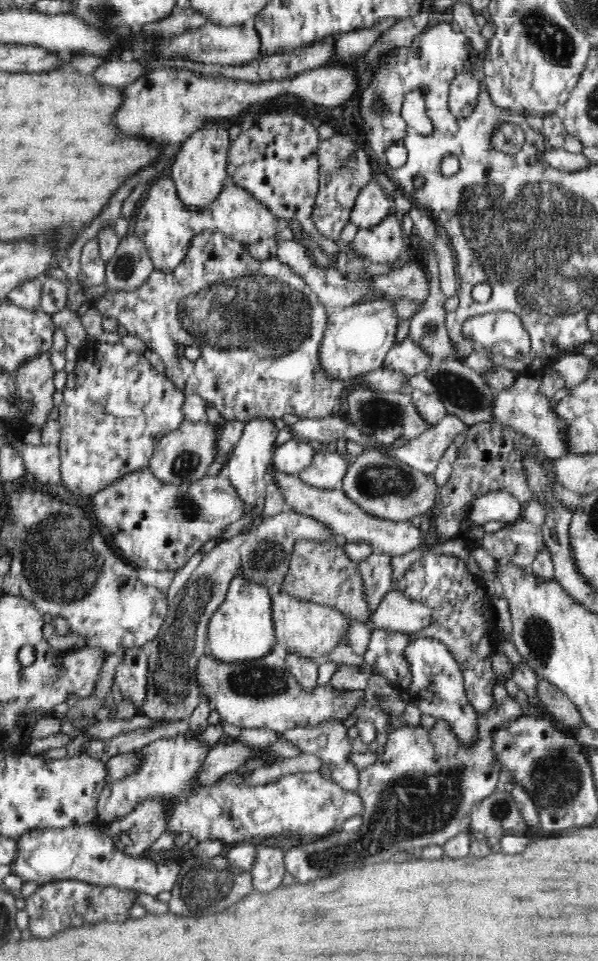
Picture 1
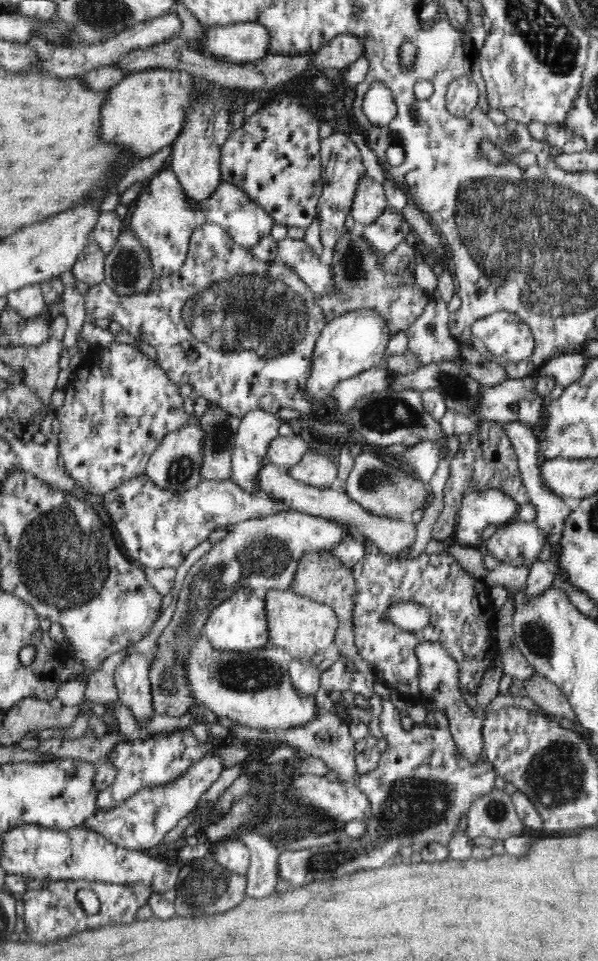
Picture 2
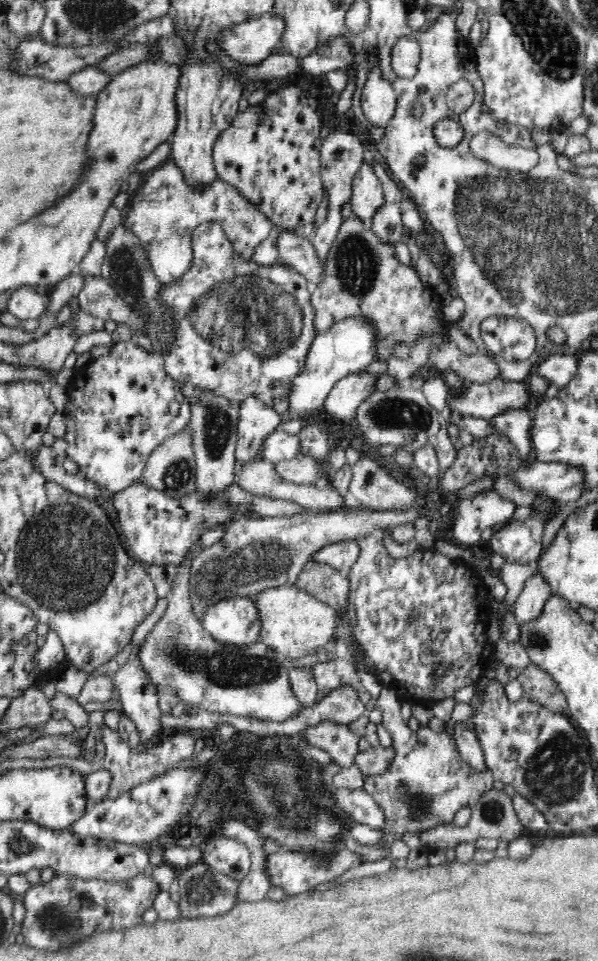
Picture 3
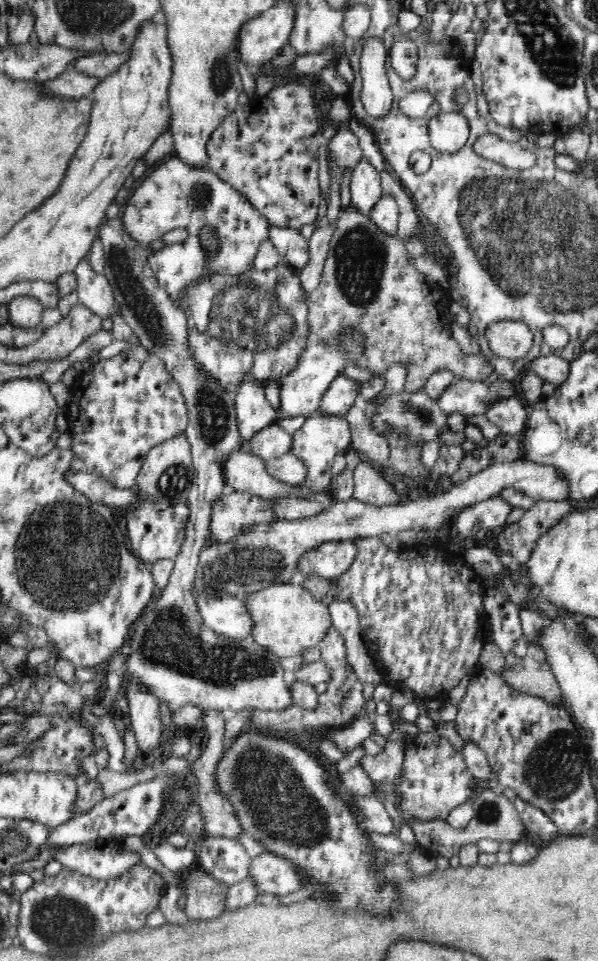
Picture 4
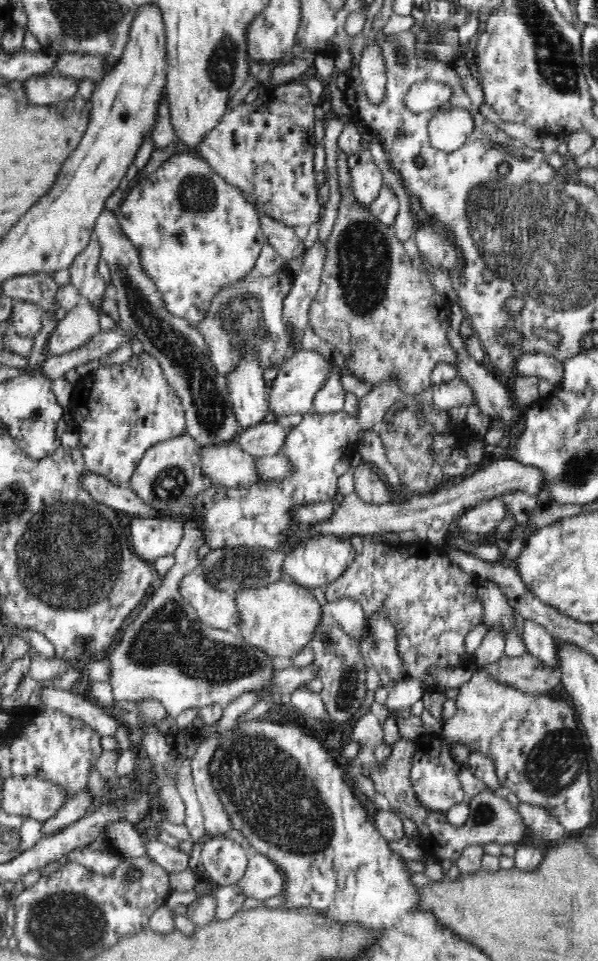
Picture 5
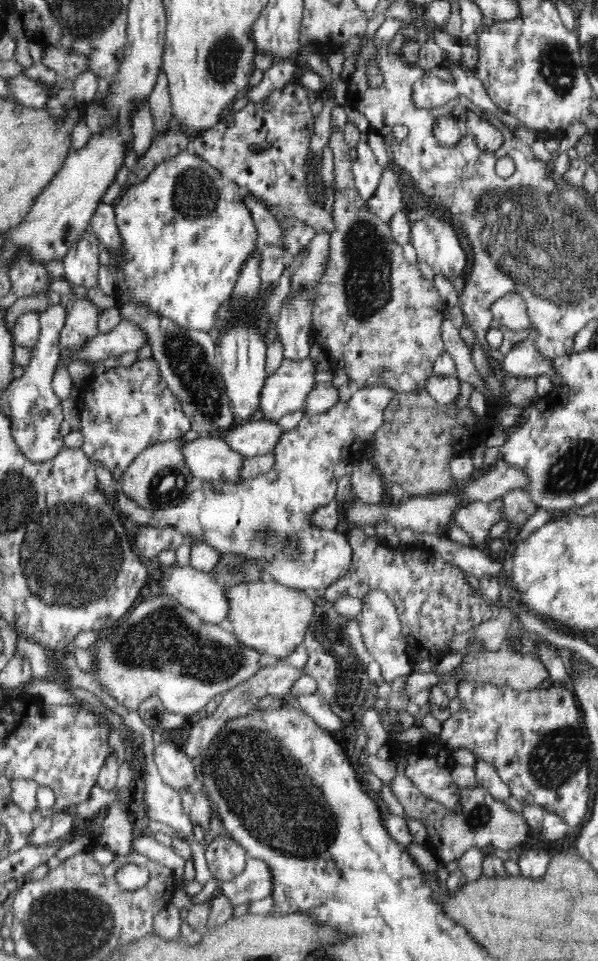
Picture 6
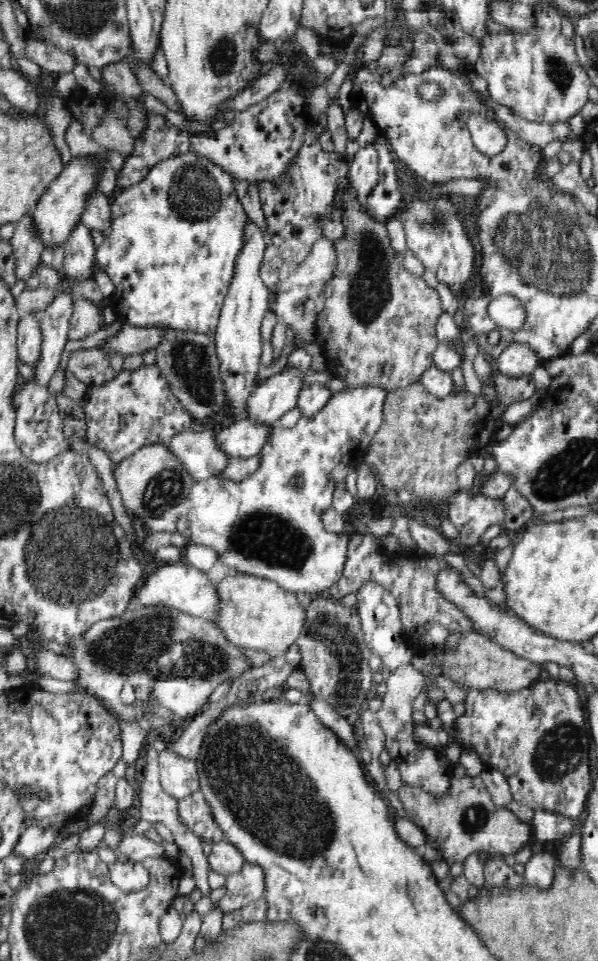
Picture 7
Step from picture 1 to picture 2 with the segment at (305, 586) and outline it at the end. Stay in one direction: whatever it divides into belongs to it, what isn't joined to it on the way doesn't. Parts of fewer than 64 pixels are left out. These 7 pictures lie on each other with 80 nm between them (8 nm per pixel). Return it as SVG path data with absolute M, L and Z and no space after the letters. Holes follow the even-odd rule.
M323 549L302 556L302 560L300 560L300 564L296 568L294 580L292 580L289 588L315 601L327 604L335 610L338 626L333 643L339 649L340 656L346 657L353 663L355 668L367 679L368 683L373 683L378 679L378 674L375 672L373 664L360 655L355 645L354 633L352 633L353 620L351 610L353 609L354 585L355 580L351 569L342 566L333 556L328 555L327 549Z

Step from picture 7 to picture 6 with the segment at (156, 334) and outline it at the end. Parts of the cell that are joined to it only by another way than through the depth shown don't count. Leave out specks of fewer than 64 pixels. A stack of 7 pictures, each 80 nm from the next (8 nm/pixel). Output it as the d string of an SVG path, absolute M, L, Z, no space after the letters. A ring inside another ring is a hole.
M123 318L114 330L106 334L98 334L76 352L70 354L68 360L109 362L126 352L138 352L140 348L148 346L148 342L149 336L142 328Z

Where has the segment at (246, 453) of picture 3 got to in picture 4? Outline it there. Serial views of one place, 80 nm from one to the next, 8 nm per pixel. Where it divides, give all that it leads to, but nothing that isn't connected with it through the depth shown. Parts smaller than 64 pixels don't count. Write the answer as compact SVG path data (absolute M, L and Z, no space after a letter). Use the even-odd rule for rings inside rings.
M245 373L240 379L233 394L235 400L235 413L240 431L240 447L245 449L245 443L261 428L277 422L276 410L266 398L265 386L260 379Z

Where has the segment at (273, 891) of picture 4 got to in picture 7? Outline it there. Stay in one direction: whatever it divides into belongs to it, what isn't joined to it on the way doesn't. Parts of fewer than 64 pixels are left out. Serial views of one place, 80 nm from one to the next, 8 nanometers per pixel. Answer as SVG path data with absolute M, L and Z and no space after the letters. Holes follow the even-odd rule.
M245 862L238 870L227 876L226 893L216 903L216 908L223 914L238 912L250 902L263 896L263 872L257 864Z

